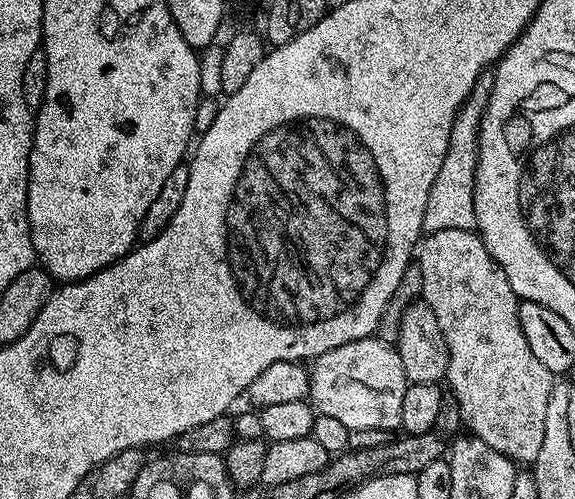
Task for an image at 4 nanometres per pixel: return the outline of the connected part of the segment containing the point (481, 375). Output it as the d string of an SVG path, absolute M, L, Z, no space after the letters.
M451 229L450 231L427 234L418 246L418 264L422 271L423 304L428 305L430 311L434 311L434 319L438 319L438 327L442 327L442 335L446 339L446 347L448 348L446 385L458 403L463 428L471 436L482 439L482 443L486 443L486 447L494 447L494 451L506 455L511 461L535 463L538 459L538 451L542 448L542 430L546 427L546 403L550 403L554 375L549 369L542 367L542 362L534 356L534 351L530 351L530 343L526 343L526 335L522 335L522 327L518 323L518 311L516 310L518 298L516 292L510 287L510 279L506 279L502 267L490 255L490 251L484 245L479 232L470 229Z

